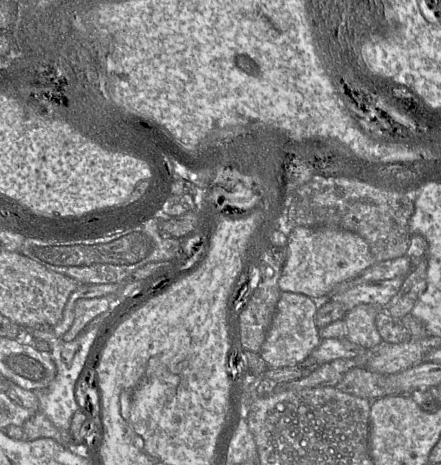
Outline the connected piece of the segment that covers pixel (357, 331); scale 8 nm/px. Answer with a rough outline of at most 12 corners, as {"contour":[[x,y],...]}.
{"contour":[[359,305],[344,316],[346,338],[371,349],[382,342],[381,308]]}

